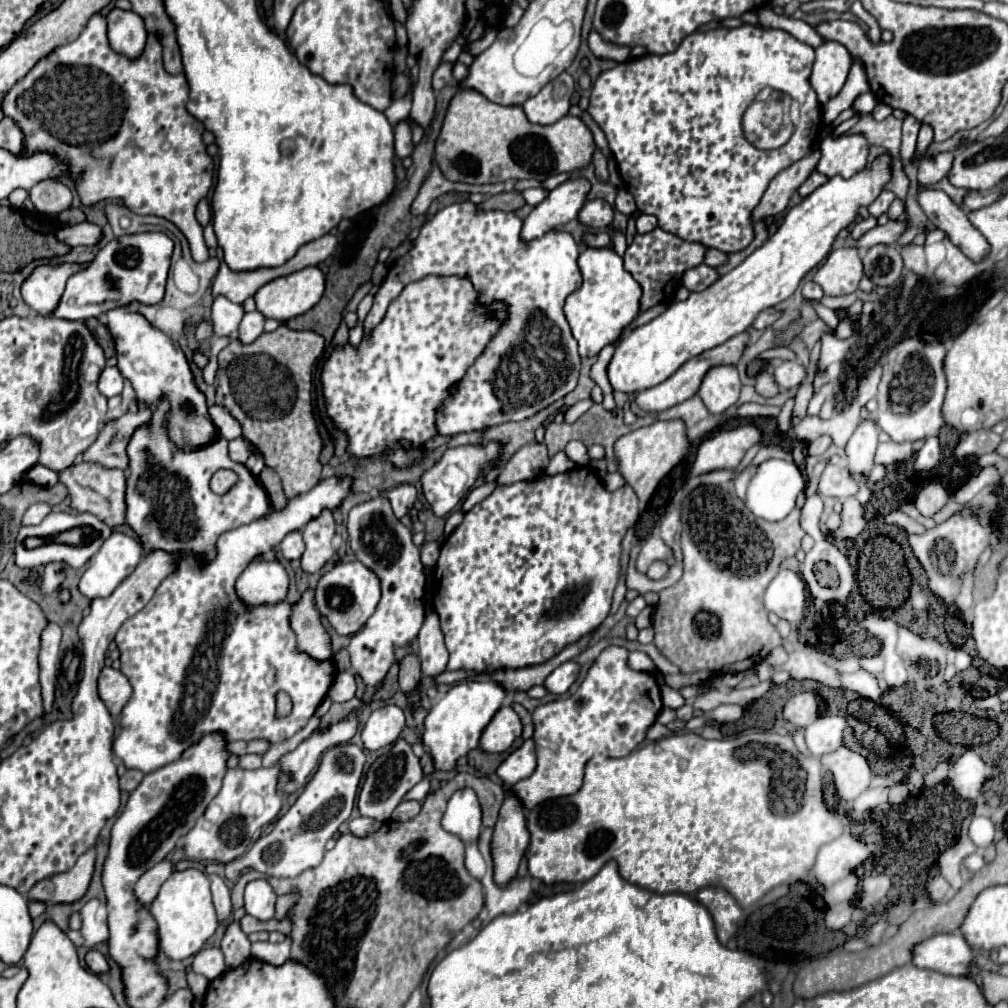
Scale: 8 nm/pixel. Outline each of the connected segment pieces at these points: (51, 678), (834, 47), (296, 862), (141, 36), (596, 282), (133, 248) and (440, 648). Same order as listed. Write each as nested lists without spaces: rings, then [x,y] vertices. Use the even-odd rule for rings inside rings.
[[[48,623],[40,637],[40,685],[44,697],[44,711],[50,713],[54,701],[54,683],[56,683],[56,665],[60,661],[60,637],[62,631],[56,623]]]
[[[826,41],[816,49],[816,61],[810,75],[810,83],[818,95],[818,103],[824,105],[840,93],[846,83],[852,65],[848,49],[836,41]]]
[[[352,743],[340,745],[336,749],[328,749],[328,753],[322,755],[320,769],[314,773],[312,781],[306,785],[304,793],[296,799],[296,803],[286,811],[284,817],[280,817],[274,825],[274,829],[266,835],[262,835],[252,849],[230,861],[226,865],[226,877],[236,879],[242,869],[254,869],[260,871],[268,877],[296,877],[306,869],[312,869],[320,865],[326,849],[326,841],[334,837],[338,827],[348,821],[356,793],[358,793],[358,783],[364,773],[364,751]]]
[[[112,9],[106,21],[108,21],[110,47],[128,59],[138,59],[146,47],[148,37],[144,29],[144,19],[136,17],[136,13],[132,11]]]
[[[584,249],[578,259],[584,283],[564,305],[570,329],[580,345],[580,357],[596,357],[606,345],[616,343],[622,331],[640,313],[640,283],[624,269],[624,259],[614,249]]]
[[[138,233],[138,235],[124,235],[112,239],[102,251],[96,253],[92,263],[74,273],[62,295],[62,301],[54,313],[54,317],[68,319],[68,321],[86,321],[90,317],[100,317],[110,309],[126,307],[134,301],[142,305],[156,305],[164,297],[166,277],[170,269],[170,259],[174,251],[174,241],[166,233]],[[108,279],[116,279],[114,287],[108,287]]]
[[[430,607],[426,621],[418,633],[418,655],[422,661],[422,673],[426,677],[436,677],[446,671],[448,663],[448,651],[444,645],[444,633],[440,629],[438,613]]]

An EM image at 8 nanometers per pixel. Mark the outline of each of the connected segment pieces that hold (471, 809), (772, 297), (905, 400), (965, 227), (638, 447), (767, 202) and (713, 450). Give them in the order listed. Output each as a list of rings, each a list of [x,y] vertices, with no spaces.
[[[460,789],[450,797],[442,817],[442,827],[448,833],[458,835],[466,845],[474,845],[478,841],[482,829],[482,811],[472,789]]]
[[[882,155],[854,177],[842,179],[836,175],[812,195],[804,197],[800,205],[788,211],[780,229],[760,249],[744,259],[744,263],[718,277],[708,289],[690,293],[686,301],[672,303],[662,315],[632,329],[618,341],[614,357],[608,365],[608,377],[614,391],[632,395],[666,381],[688,359],[746,331],[760,311],[788,299],[800,285],[802,277],[826,259],[836,235],[858,217],[858,207],[870,205],[888,181],[890,155]]]
[[[902,339],[886,355],[882,381],[878,385],[878,425],[890,435],[892,441],[918,441],[932,435],[944,425],[942,401],[946,393],[946,377],[942,371],[946,347],[942,341],[922,343],[920,339]]]
[[[918,189],[918,203],[924,209],[928,221],[932,221],[934,227],[948,233],[948,239],[958,245],[972,261],[984,259],[988,253],[988,243],[972,227],[972,223],[966,217],[966,211],[958,207],[944,191],[938,189]]]
[[[656,421],[648,427],[636,429],[628,435],[622,435],[614,443],[614,453],[618,459],[618,473],[624,477],[624,483],[634,489],[640,503],[647,506],[660,481],[682,461],[688,453],[688,439],[686,427],[682,421]]]
[[[812,149],[808,155],[780,171],[766,189],[760,205],[754,209],[754,221],[766,219],[770,215],[778,215],[788,207],[792,193],[810,177],[820,161],[820,149]]]
[[[742,425],[728,431],[720,429],[700,443],[690,473],[706,475],[718,469],[736,469],[746,451],[760,439],[762,433],[754,425]]]

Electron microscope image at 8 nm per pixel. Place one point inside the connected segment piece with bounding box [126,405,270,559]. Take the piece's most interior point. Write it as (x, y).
(170, 504)

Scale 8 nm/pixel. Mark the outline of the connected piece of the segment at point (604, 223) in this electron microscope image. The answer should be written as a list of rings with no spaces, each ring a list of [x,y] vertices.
[[[594,199],[586,201],[584,209],[578,215],[580,223],[590,229],[606,229],[612,225],[614,219],[614,209],[604,201],[604,199]]]

